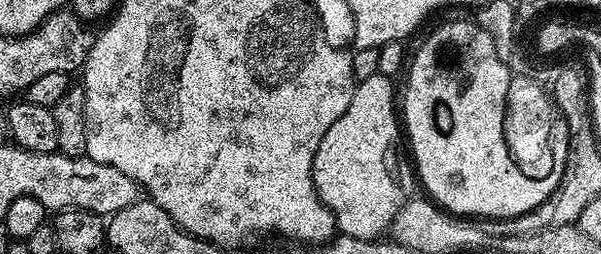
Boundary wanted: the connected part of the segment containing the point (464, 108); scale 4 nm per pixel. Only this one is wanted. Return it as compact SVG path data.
M449 20L446 24L441 24L421 45L417 48L417 53L412 53L411 59L407 64L407 75L405 80L405 108L403 104L403 132L407 137L407 144L413 147L413 160L416 175L425 183L425 188L430 197L442 209L448 210L453 214L460 214L465 218L477 218L473 216L513 216L519 218L524 212L531 212L539 205L546 203L549 197L553 195L553 191L557 188L555 178L550 180L525 180L525 176L521 176L521 172L517 172L517 168L513 168L513 164L509 164L509 156L505 156L505 144L501 144L501 128L504 125L504 103L506 101L507 84L511 79L510 65L504 64L496 52L493 50L493 36L486 28L482 28L480 23L469 20Z

